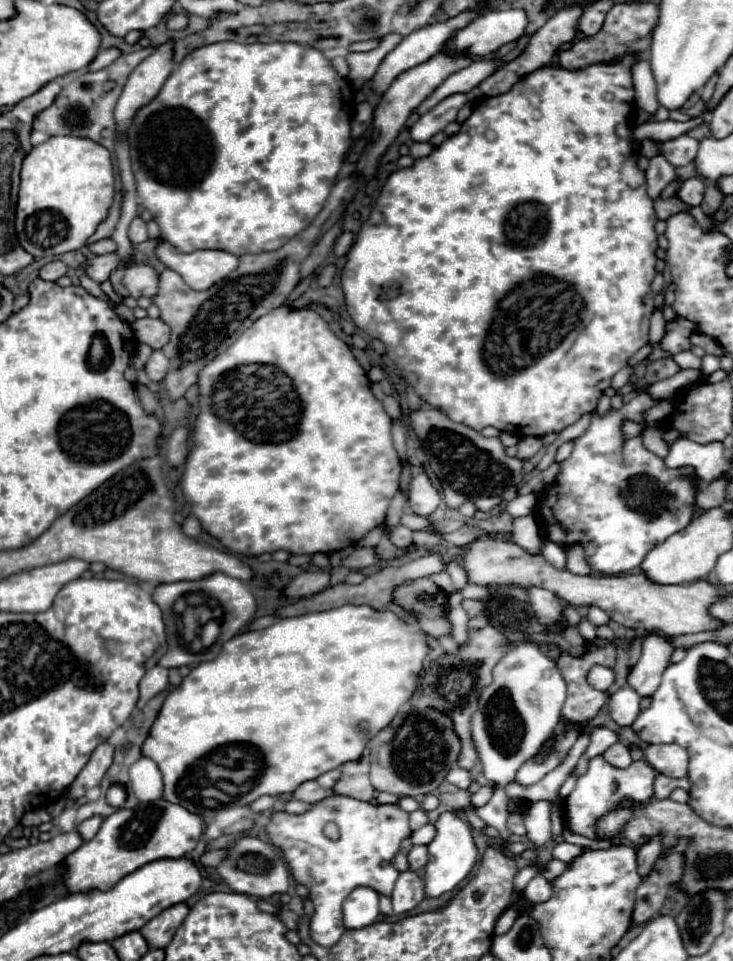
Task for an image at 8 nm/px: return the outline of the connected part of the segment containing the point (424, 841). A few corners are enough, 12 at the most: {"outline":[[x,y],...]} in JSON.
{"outline":[[432,823],[410,835],[414,845],[428,845],[434,837]]}

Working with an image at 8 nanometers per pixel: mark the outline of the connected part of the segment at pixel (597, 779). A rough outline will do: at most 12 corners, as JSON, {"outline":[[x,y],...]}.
{"outline":[[590,761],[564,801],[566,825],[590,837],[590,823],[618,799],[646,803],[654,769]]}

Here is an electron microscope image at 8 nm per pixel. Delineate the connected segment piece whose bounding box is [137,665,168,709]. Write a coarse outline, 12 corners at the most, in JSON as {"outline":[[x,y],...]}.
{"outline":[[154,665],[140,683],[137,706],[168,687],[168,669]]}

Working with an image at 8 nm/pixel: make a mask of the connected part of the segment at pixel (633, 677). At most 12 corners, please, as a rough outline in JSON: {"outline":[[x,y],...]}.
{"outline":[[650,631],[642,655],[628,675],[638,695],[652,695],[674,645],[662,631]]}

